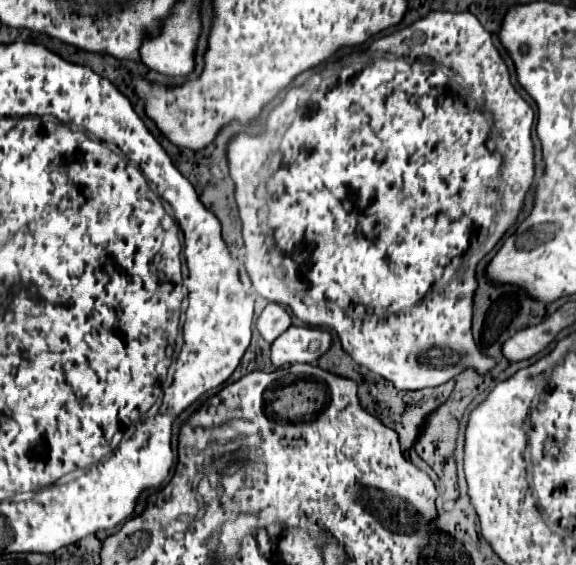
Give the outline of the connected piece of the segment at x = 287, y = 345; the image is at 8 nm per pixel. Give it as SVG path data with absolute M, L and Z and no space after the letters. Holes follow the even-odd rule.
M290 326L284 334L280 334L272 342L272 362L274 366L290 366L296 362L314 364L324 352L328 352L330 346L332 346L332 334L328 330L310 328L310 326ZM310 340L322 342L318 354L306 352Z

